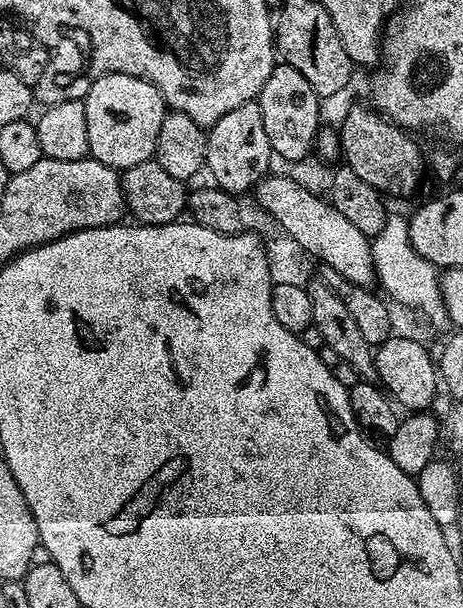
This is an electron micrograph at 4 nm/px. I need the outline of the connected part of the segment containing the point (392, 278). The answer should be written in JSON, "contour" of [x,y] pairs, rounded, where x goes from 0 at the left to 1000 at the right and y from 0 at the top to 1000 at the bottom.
{"contour":[[[844,352],[834,362],[829,377],[821,377],[821,383],[812,383],[799,393],[799,414],[814,464],[819,467],[825,464],[823,477],[853,500],[870,498],[894,512],[911,512],[914,521],[931,525],[937,531],[965,530],[963,495],[955,488],[948,441],[916,429],[916,423],[907,423],[907,416],[890,410],[886,373],[875,359],[866,360],[864,355]]]}

